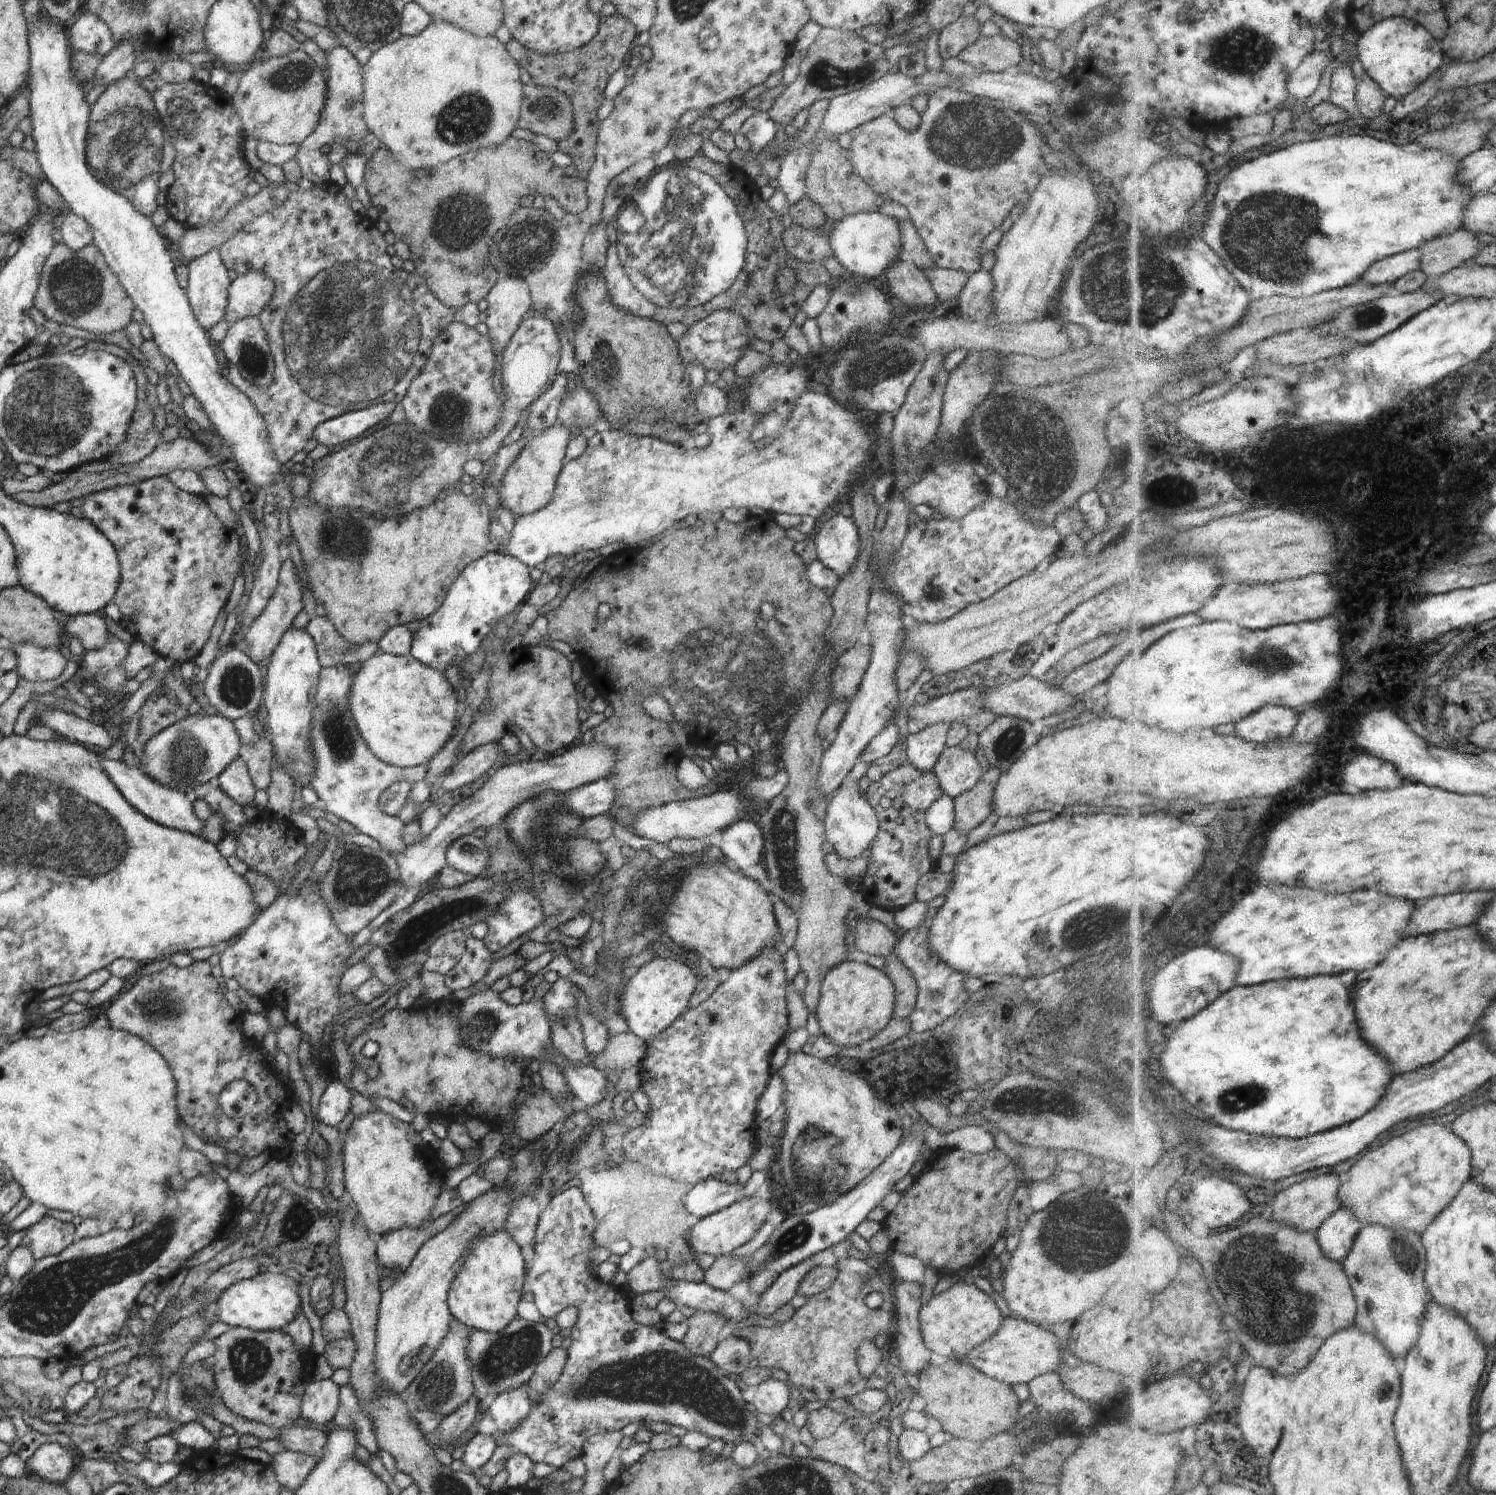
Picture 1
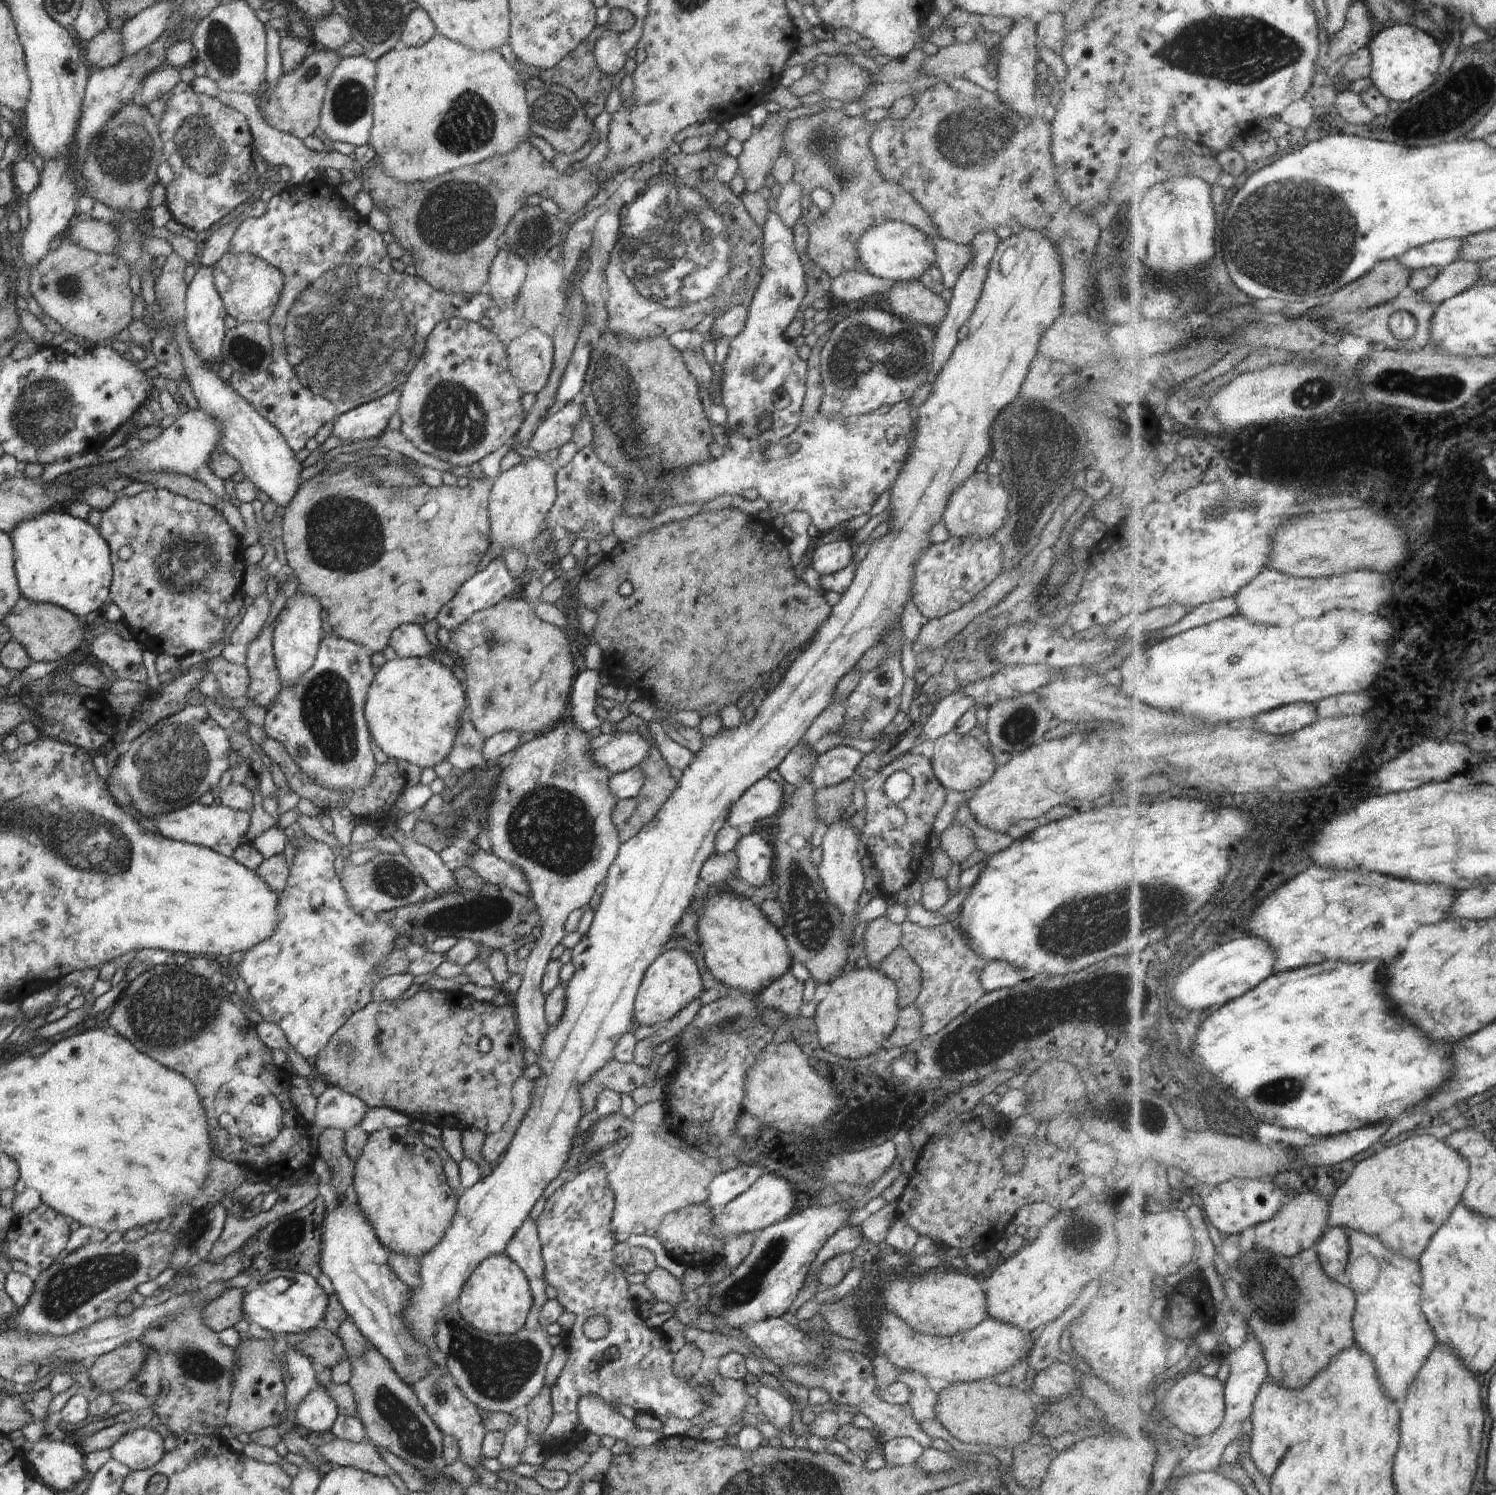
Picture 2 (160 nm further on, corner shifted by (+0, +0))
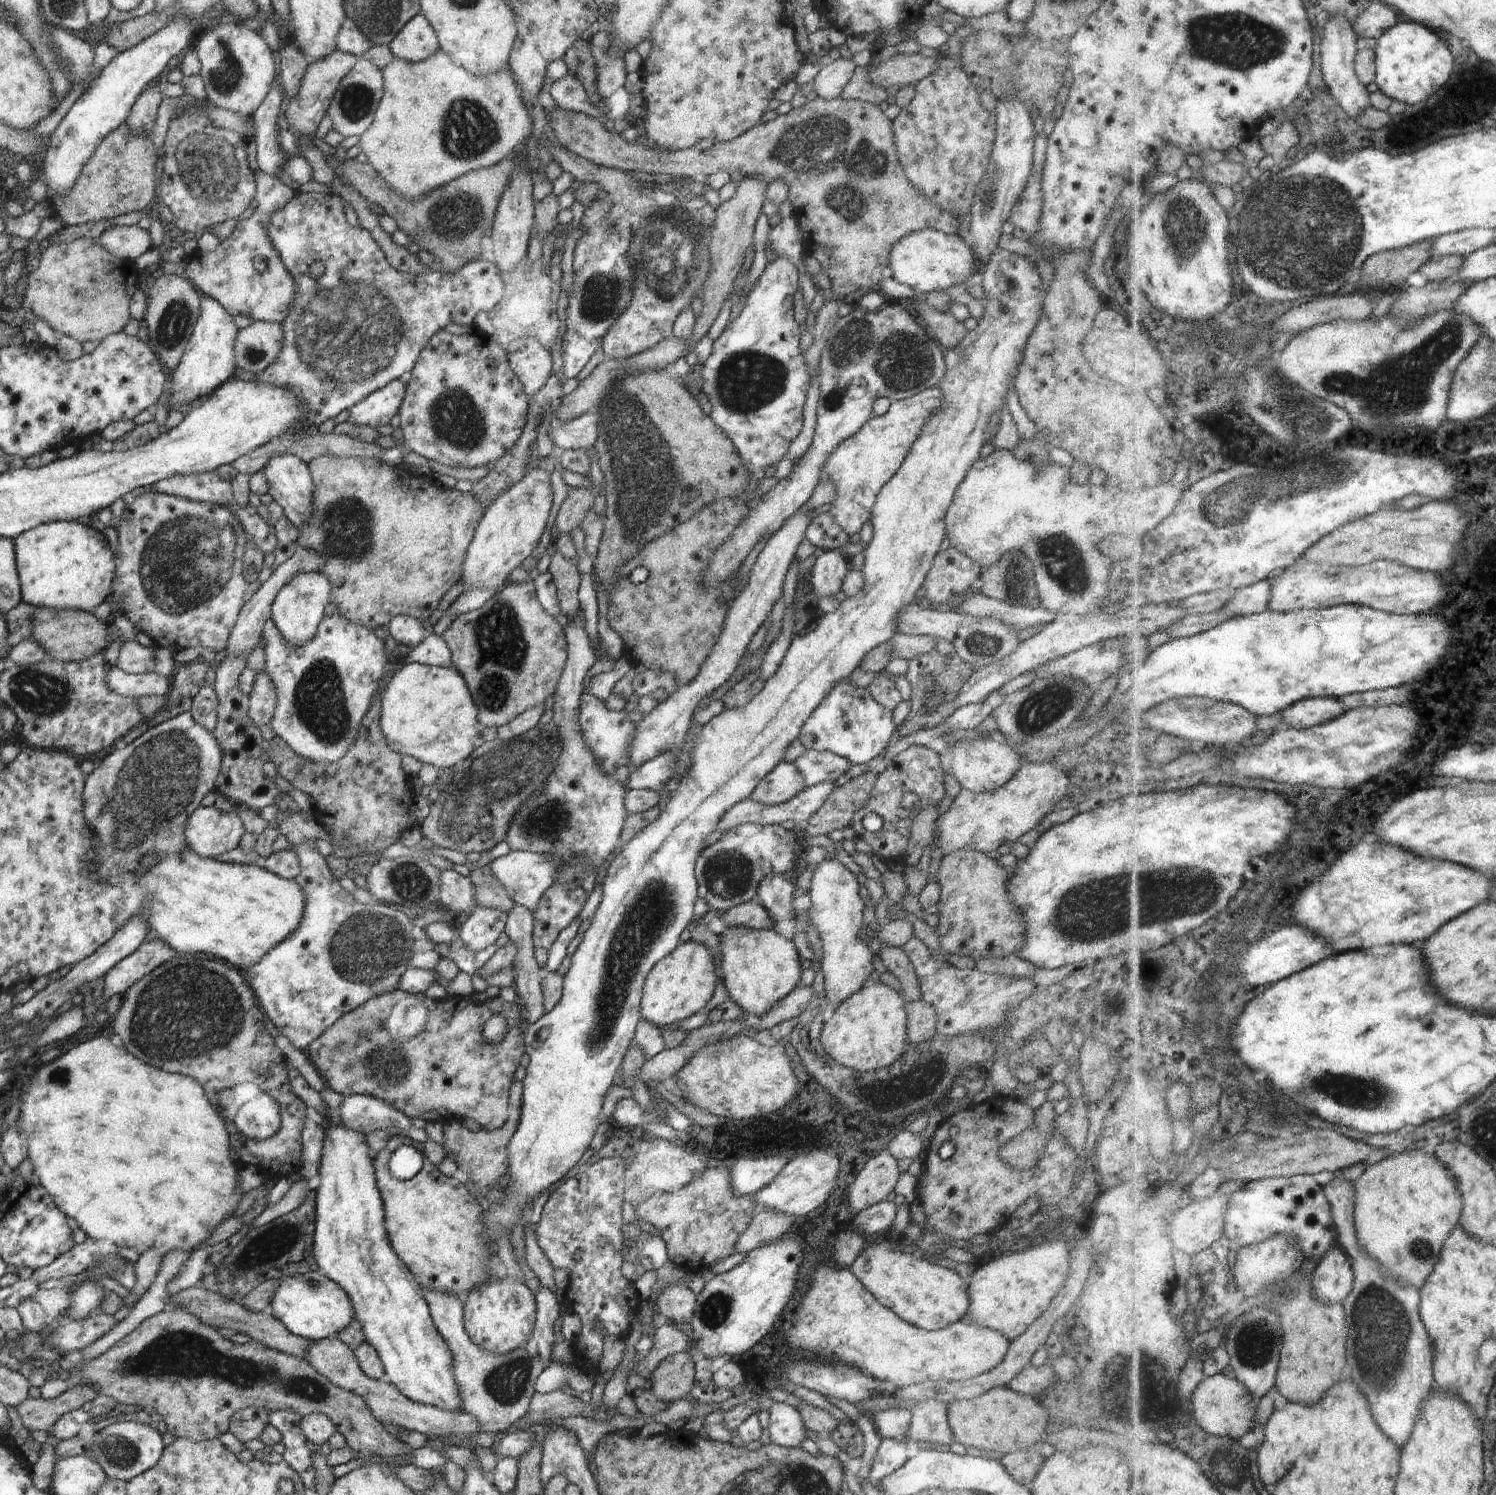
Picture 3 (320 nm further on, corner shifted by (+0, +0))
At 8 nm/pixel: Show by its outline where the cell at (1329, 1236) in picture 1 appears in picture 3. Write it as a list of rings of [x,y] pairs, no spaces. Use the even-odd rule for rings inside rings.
[[[1341,1246],[1328,1252],[1313,1278],[1314,1294],[1324,1302],[1345,1302],[1355,1288],[1354,1265]]]

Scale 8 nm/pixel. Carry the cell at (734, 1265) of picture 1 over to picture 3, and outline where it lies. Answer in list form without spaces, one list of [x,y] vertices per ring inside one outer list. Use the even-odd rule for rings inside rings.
[[[768,1208],[757,1210],[750,1226],[736,1240],[736,1254],[748,1253],[758,1248],[760,1244],[778,1240],[780,1236],[793,1230],[793,1221],[792,1216],[784,1216]]]

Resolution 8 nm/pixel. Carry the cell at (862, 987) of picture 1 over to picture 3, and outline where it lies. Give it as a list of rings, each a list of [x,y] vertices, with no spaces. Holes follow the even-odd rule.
[[[880,981],[865,983],[827,1015],[820,1030],[820,1046],[837,1064],[869,1072],[889,1068],[906,1054],[906,1012],[901,993]]]

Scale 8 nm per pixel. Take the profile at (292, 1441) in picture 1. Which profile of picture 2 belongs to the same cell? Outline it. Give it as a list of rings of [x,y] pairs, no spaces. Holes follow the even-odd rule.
[[[315,1437],[313,1442],[317,1448],[316,1451],[334,1467],[354,1467],[381,1477],[395,1474],[394,1469],[384,1461],[374,1444],[368,1439],[354,1444],[337,1438],[331,1442],[325,1442]]]

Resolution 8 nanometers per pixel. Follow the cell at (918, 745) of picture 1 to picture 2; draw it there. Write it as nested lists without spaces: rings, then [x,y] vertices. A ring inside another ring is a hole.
[[[961,690],[945,696],[934,708],[923,726],[925,740],[936,740],[953,731],[954,723],[968,710],[973,709],[974,701]]]

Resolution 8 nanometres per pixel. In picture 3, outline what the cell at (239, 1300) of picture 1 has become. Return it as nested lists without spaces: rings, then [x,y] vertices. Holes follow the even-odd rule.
[[[320,1270],[305,1274],[292,1274],[279,1280],[280,1285],[272,1296],[272,1316],[291,1334],[307,1340],[329,1339],[332,1334],[342,1332],[354,1320],[354,1308],[346,1292],[342,1292]]]

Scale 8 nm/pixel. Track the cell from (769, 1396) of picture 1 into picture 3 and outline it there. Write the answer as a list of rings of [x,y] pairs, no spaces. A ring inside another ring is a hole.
[[[774,1402],[768,1414],[771,1443],[785,1448],[801,1448],[807,1437],[800,1412],[790,1404]]]

